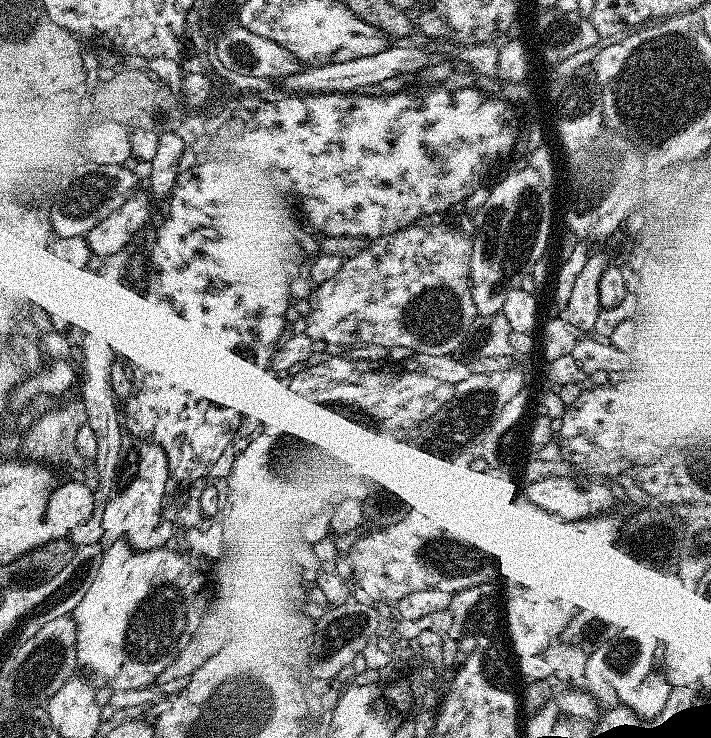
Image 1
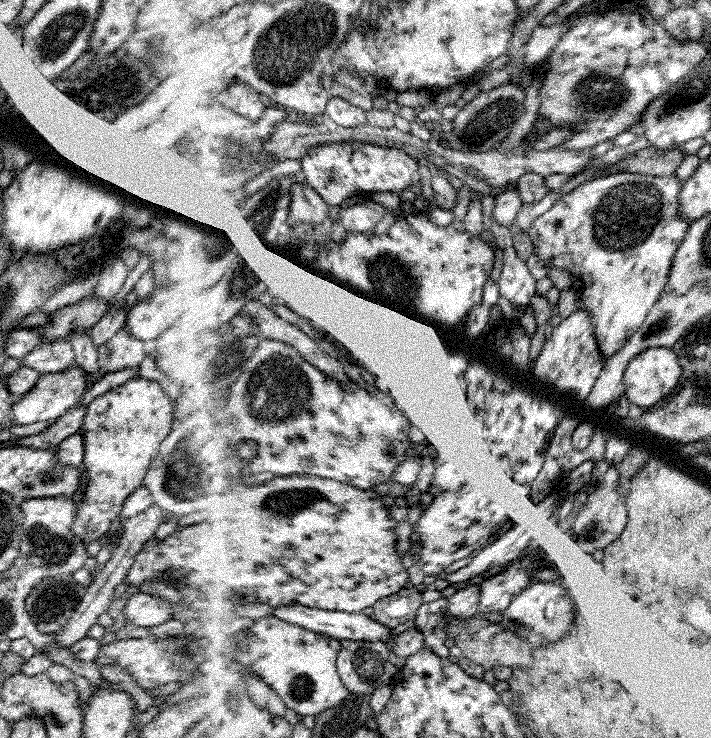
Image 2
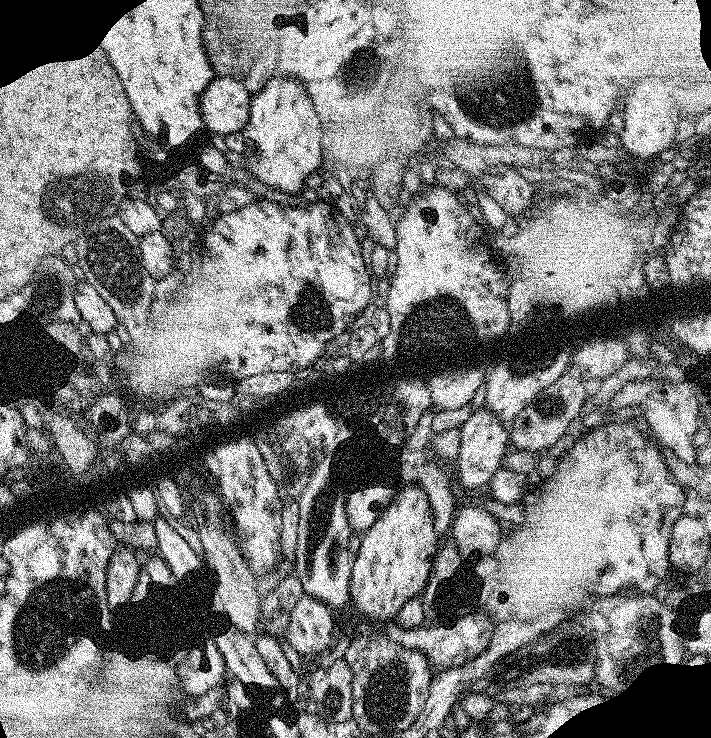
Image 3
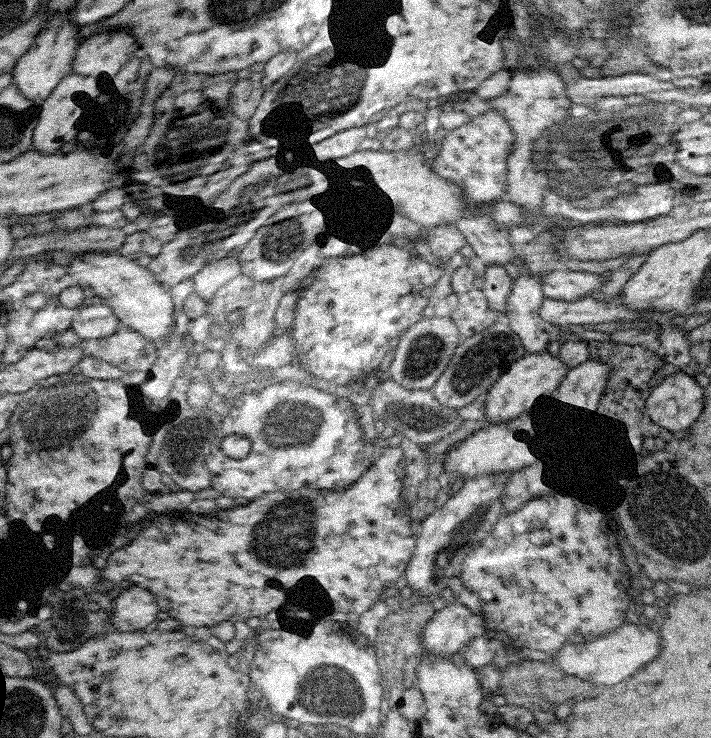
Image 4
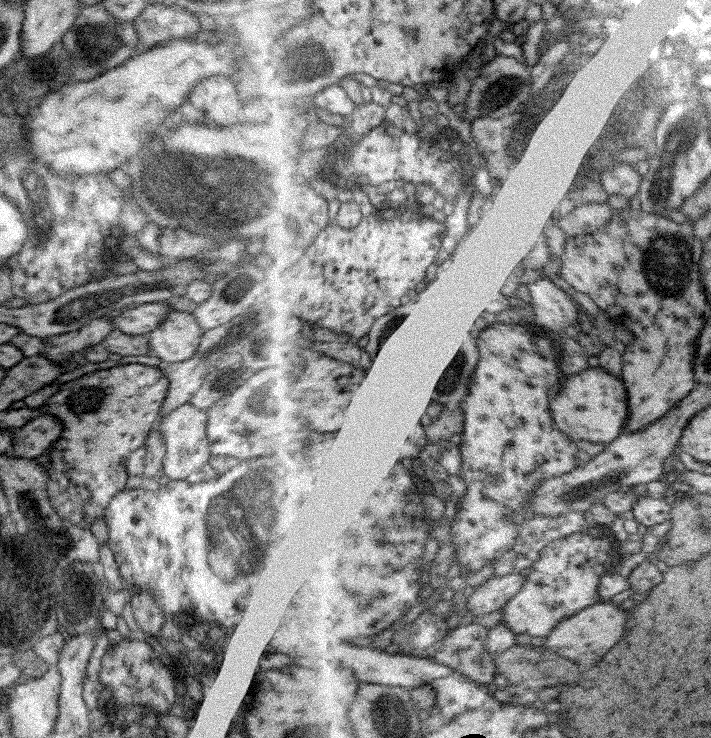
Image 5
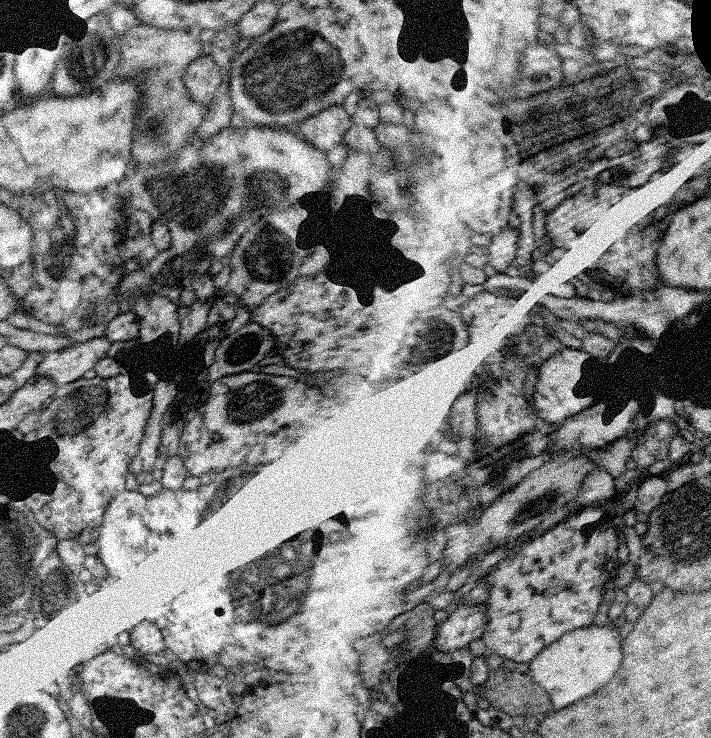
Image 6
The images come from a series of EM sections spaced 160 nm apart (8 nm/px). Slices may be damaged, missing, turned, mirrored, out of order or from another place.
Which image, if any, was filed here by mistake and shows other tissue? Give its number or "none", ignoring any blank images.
none

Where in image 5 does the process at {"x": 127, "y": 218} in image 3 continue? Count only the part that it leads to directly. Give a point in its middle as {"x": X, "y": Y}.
{"x": 653, "y": 511}

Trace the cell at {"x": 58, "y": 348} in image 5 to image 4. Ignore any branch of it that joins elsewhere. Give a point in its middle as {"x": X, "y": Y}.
{"x": 38, "y": 365}

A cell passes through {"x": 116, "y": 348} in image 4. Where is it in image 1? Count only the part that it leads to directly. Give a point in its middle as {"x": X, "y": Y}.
{"x": 557, "y": 337}

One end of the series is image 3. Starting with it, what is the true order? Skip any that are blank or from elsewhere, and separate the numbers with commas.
3, 1, 2, 5, 6, 4

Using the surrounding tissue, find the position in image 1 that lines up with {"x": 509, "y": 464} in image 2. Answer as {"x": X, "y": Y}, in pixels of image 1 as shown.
{"x": 201, "y": 254}

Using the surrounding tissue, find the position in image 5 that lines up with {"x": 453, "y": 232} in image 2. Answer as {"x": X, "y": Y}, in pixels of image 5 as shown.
{"x": 429, "y": 205}

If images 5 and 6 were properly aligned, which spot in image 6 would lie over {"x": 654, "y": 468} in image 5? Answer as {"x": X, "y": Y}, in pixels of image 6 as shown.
{"x": 653, "y": 437}

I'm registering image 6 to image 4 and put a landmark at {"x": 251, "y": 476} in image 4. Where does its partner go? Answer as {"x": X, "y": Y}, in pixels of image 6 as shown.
{"x": 212, "y": 454}

